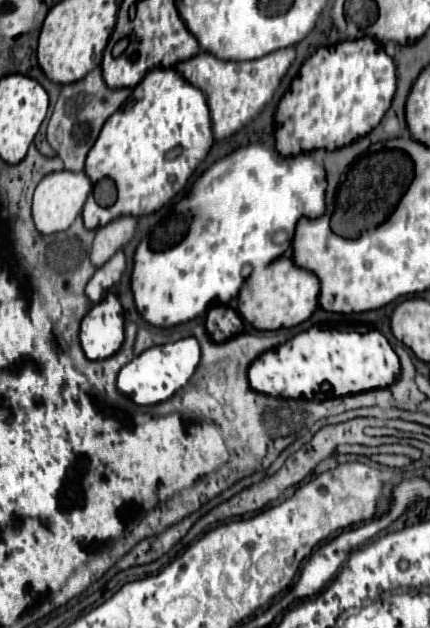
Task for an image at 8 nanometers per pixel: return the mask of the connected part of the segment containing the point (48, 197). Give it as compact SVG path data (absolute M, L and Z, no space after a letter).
M59 171L59 173L49 173L47 177L43 177L33 197L33 221L37 231L43 235L51 235L51 233L69 229L75 217L81 213L91 189L93 189L93 183L89 183L89 177L83 171L81 173Z

